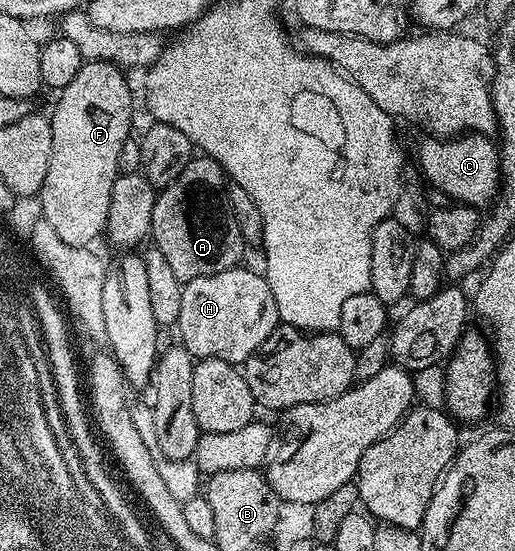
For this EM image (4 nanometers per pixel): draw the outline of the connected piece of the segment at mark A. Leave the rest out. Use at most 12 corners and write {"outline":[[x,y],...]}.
{"outline":[[194,157],[157,194],[151,242],[181,284],[237,266],[224,168]]}

